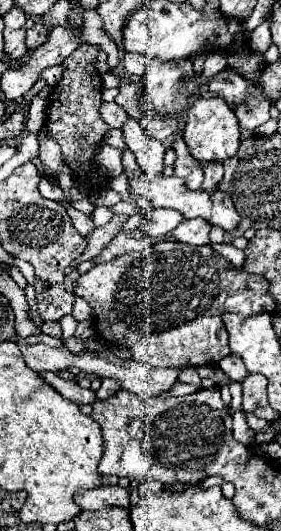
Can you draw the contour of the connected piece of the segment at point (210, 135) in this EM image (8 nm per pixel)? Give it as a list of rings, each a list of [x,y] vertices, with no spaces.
[[[197,98],[187,112],[183,138],[189,146],[189,152],[199,162],[223,162],[227,158],[233,158],[239,152],[239,144],[241,144],[239,122],[223,98],[211,98],[211,100]]]

